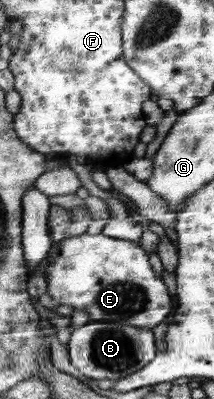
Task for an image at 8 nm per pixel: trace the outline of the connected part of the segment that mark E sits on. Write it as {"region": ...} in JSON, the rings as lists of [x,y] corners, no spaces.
{"region":[[[101,231],[90,236],[76,236],[64,240],[60,245],[53,245],[47,258],[53,258],[46,268],[46,292],[56,304],[68,304],[75,310],[86,310],[92,322],[110,322],[134,325],[137,328],[152,330],[158,324],[169,322],[174,310],[174,297],[168,286],[156,276],[149,255],[136,242],[105,236]]]}

